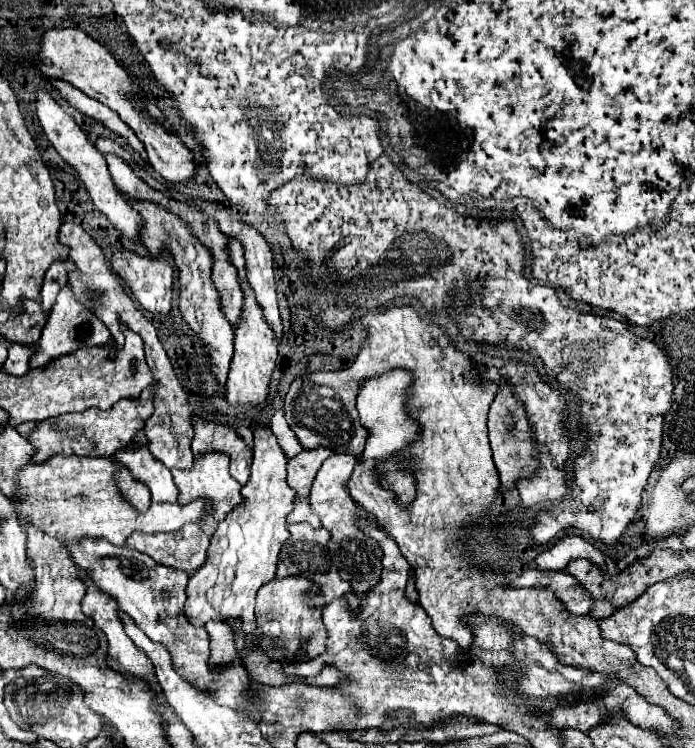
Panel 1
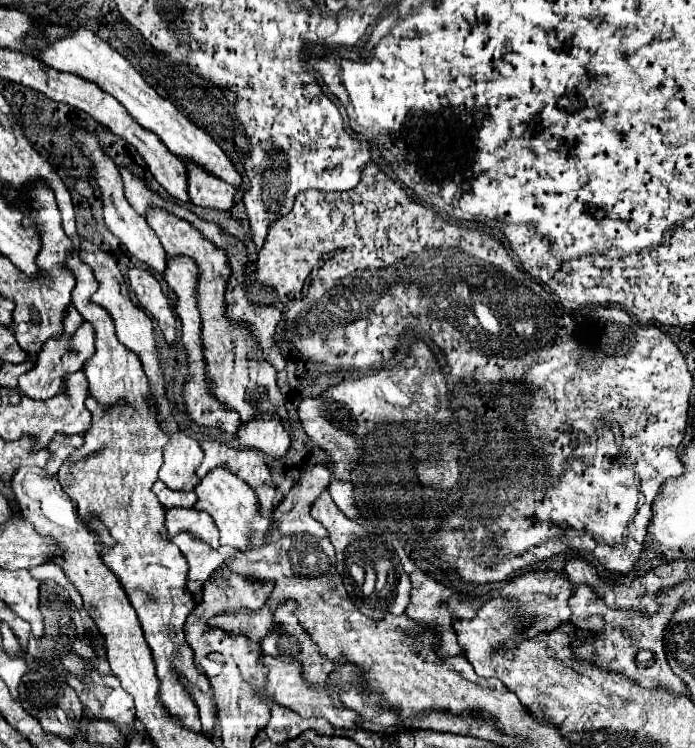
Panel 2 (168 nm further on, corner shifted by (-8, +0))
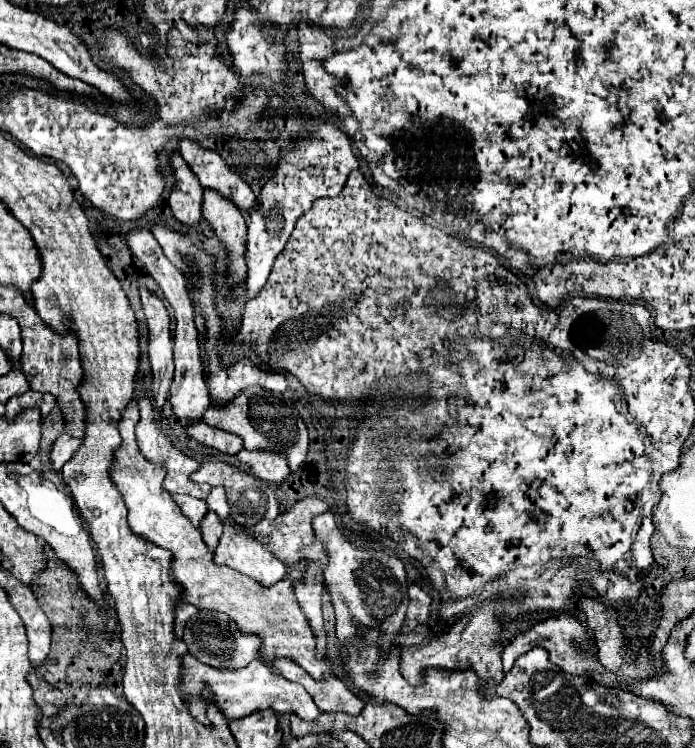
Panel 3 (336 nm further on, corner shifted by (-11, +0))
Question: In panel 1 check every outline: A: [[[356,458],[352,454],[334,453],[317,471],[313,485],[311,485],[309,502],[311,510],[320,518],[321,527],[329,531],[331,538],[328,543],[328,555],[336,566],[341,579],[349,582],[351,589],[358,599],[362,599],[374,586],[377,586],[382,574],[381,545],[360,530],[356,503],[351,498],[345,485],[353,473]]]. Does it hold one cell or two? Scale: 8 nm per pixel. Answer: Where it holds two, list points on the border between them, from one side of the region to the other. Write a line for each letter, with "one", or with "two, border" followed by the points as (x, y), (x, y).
A: one

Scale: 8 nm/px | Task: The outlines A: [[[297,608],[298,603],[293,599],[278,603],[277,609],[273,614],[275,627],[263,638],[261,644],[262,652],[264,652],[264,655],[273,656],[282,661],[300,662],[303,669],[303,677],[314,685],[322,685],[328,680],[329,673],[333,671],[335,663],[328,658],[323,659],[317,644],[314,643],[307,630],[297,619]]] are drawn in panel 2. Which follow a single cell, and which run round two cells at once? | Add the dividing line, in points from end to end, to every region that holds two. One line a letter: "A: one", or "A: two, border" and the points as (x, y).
A: one

